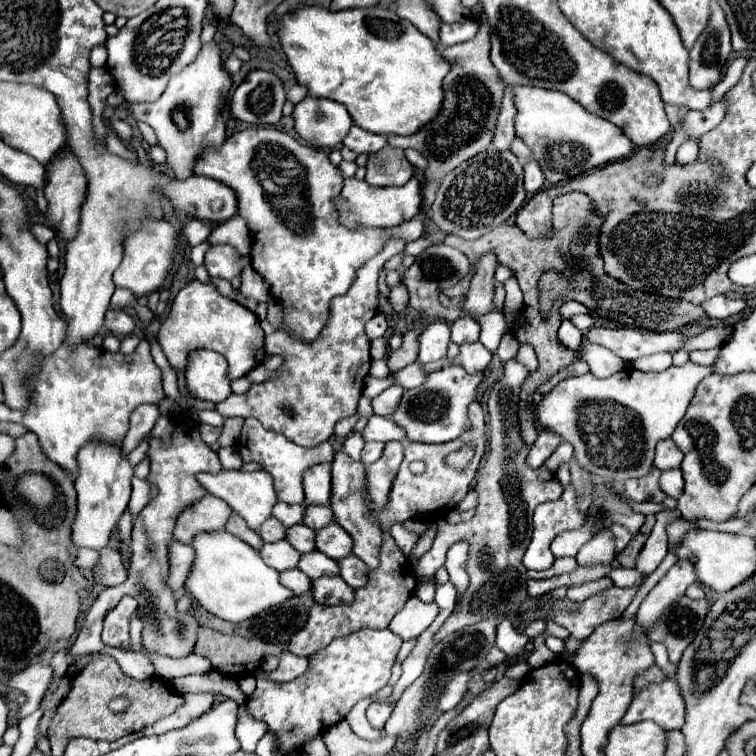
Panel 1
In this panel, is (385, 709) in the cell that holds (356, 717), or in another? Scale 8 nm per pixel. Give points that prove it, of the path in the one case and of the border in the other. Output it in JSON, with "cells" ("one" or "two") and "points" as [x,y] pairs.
{"cells":"two","points":[[370,705],[366,711],[366,717],[368,718],[368,721],[371,723],[371,726],[373,728],[378,728],[379,730],[384,731]]}

